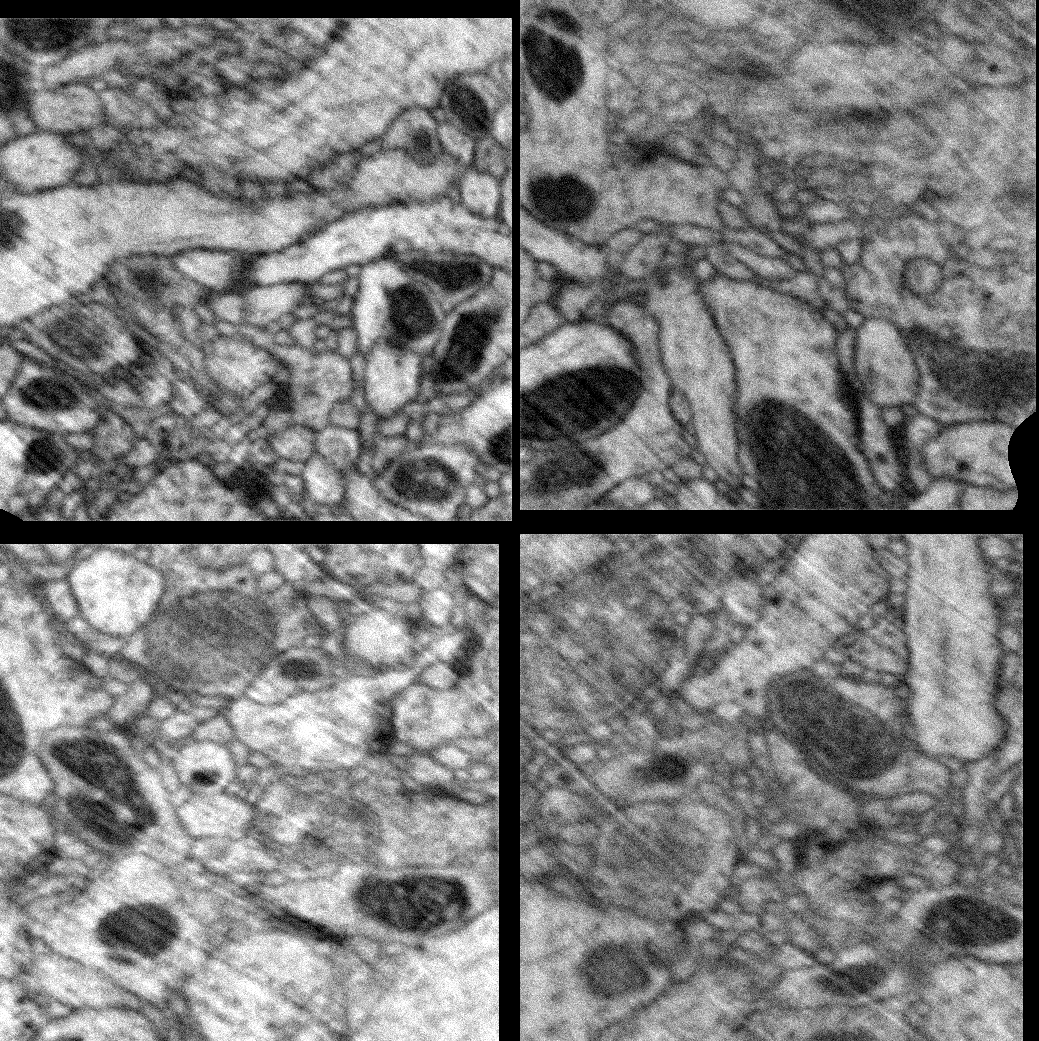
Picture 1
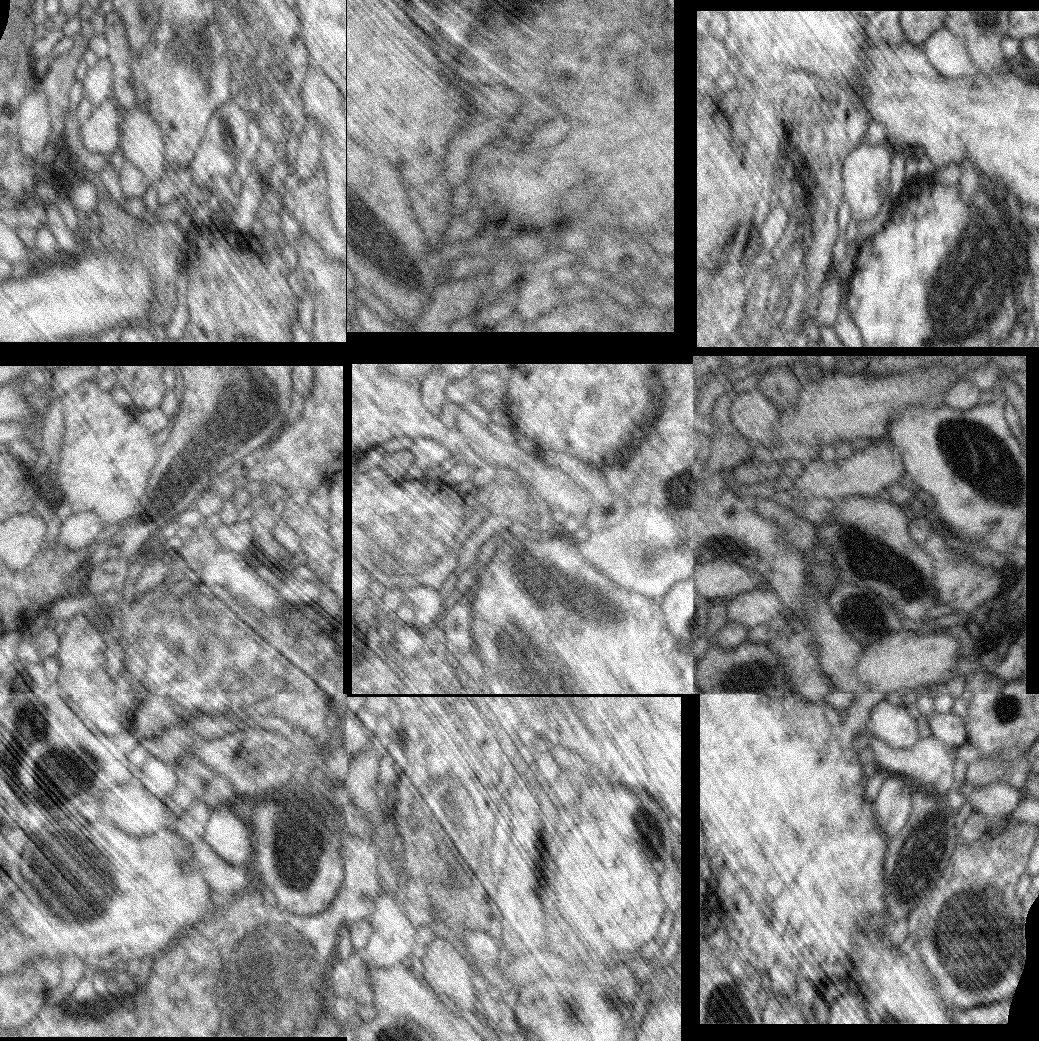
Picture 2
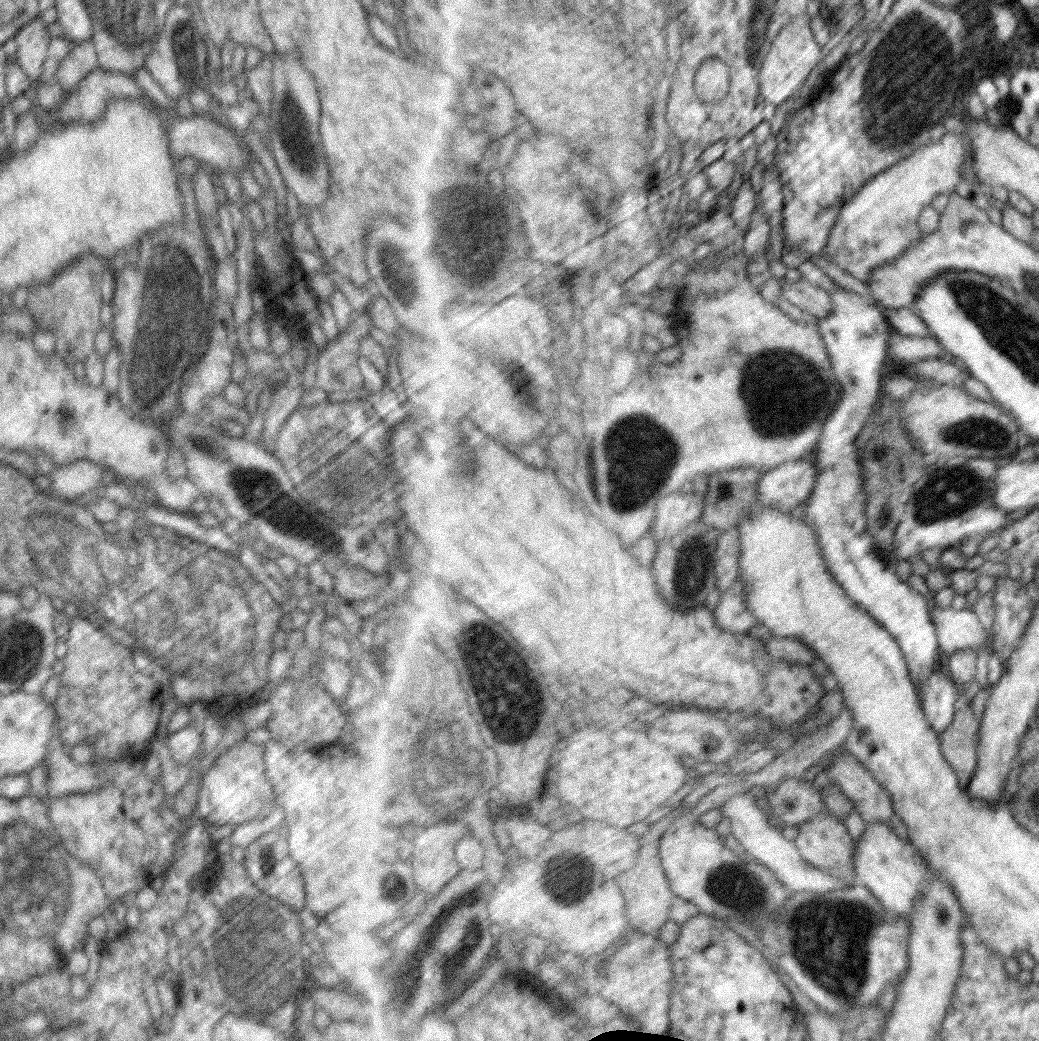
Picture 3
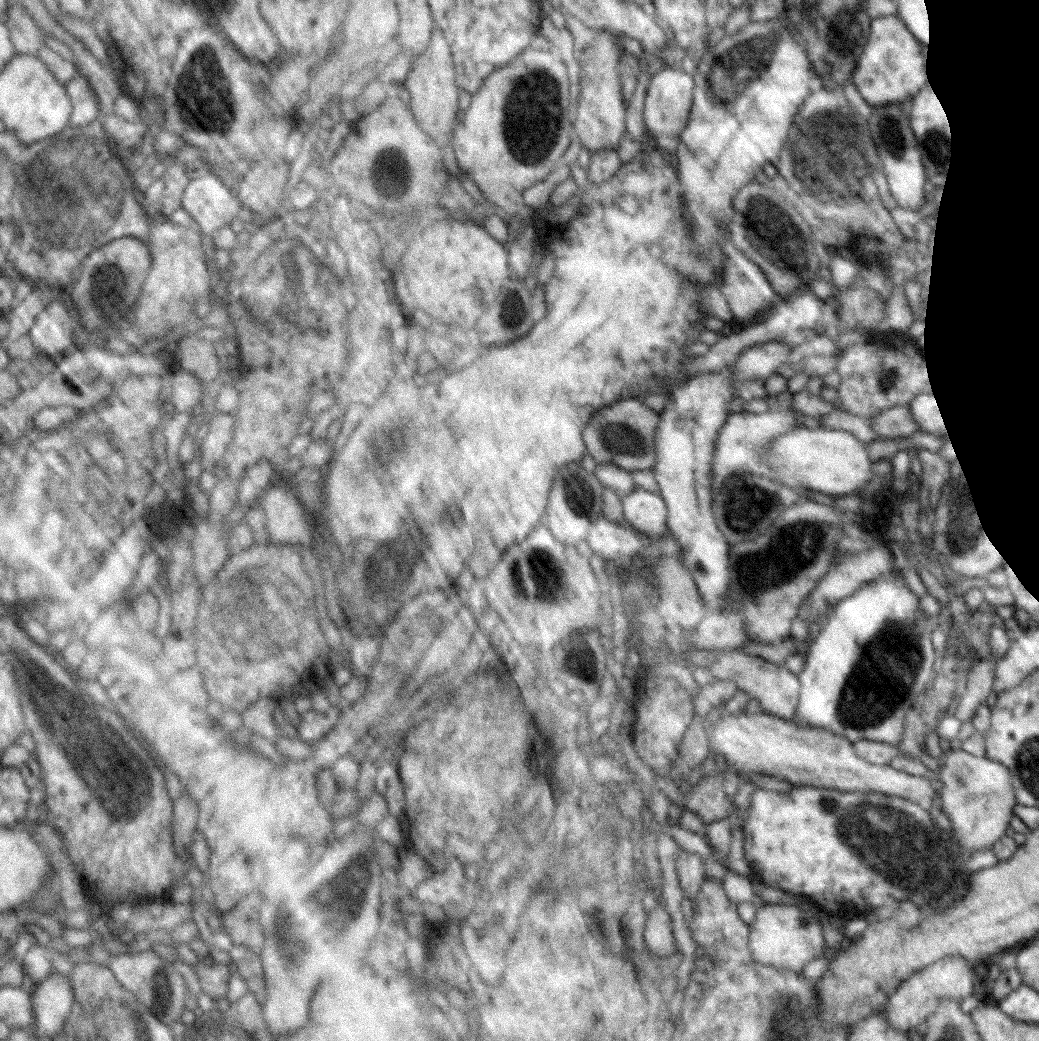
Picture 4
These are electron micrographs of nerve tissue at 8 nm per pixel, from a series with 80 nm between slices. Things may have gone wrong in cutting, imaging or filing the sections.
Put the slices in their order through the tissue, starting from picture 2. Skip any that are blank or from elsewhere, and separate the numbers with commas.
2, 4, 1, 3

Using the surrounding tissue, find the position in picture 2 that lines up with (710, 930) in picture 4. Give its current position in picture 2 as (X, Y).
(818, 216)

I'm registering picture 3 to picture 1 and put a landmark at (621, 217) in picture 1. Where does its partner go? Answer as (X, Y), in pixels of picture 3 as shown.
(772, 330)

